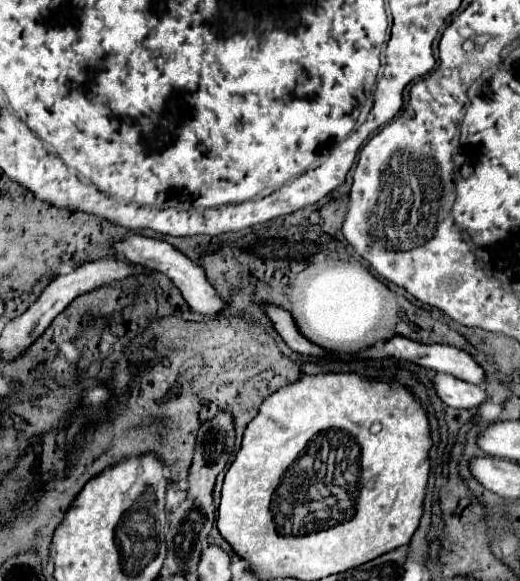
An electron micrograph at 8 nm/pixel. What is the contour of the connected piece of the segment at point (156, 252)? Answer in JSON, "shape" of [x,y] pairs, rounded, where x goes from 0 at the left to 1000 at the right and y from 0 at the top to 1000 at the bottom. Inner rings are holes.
{"shape":[[[260,403],[260,406],[248,406],[237,417],[221,420],[221,430],[237,434],[237,441],[248,451],[275,451],[275,458],[290,458],[290,465],[302,465],[302,468],[325,475],[333,482],[333,489],[348,499],[356,520],[367,527],[371,537],[383,537],[390,544],[421,544],[437,530],[437,516],[429,516],[421,509],[421,503],[406,492],[406,485],[394,475],[394,465],[383,454],[375,454],[371,448],[363,448],[356,437],[337,430],[329,420]]]}

